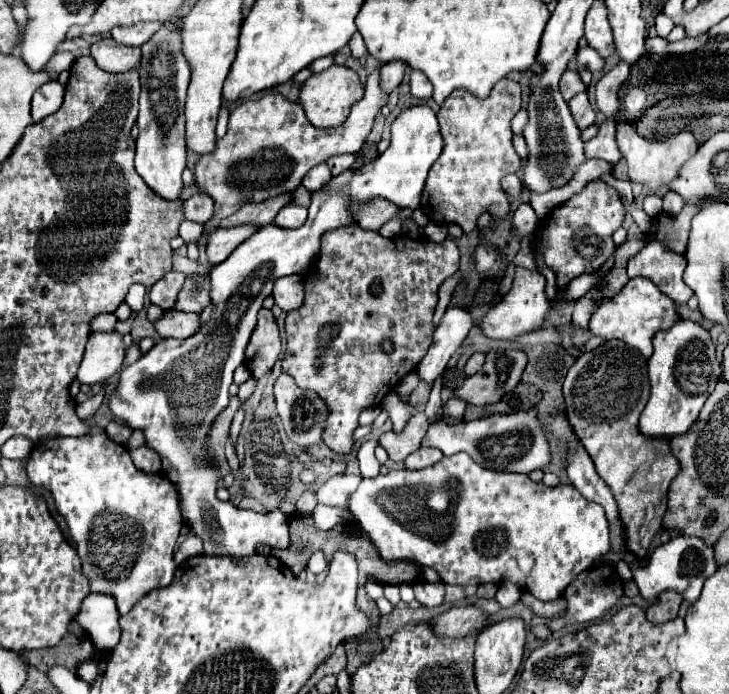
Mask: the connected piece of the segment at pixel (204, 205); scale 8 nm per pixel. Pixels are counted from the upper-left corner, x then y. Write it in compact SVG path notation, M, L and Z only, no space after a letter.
M203 192L193 194L191 198L183 200L183 212L185 212L185 220L205 224L213 216L213 200Z

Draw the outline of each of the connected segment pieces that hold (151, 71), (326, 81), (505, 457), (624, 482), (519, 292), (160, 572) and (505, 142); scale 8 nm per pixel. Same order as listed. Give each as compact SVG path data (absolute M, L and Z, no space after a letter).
M165 24L141 46L141 98L139 98L139 136L135 152L135 170L145 184L167 200L179 200L183 182L181 172L185 168L185 94L191 78L191 68L183 56L179 28L167 28Z
M331 66L319 74L313 74L309 80L305 80L305 84L299 90L299 104L305 110L307 120L315 126L315 128L335 128L341 126L349 112L351 106L363 96L363 86L359 82L359 76L355 70L345 68L345 66Z
M533 406L529 410L519 410L513 414L493 414L487 418L459 424L445 424L443 420L437 420L429 426L423 438L423 446L439 448L445 456L467 452L477 464L495 472L529 474L533 470L545 468L551 462L549 440L537 420L537 412Z
M609 340L599 348L577 358L577 362L569 368L569 374L565 376L563 396L567 406L567 420L575 436L581 440L581 444L589 452L599 478L611 488L617 500L619 520L625 532L625 548L629 548L629 552L633 550L637 558L645 558L653 536L661 530L661 524L663 524L663 514L667 510L667 488L673 482L673 478L679 474L679 462L671 454L669 442L665 438L657 438L657 440L647 438L637 428L639 414L649 400L647 360L625 342Z
M515 266L513 288L503 298L503 302L489 308L489 312L481 318L481 322L477 326L487 338L513 340L521 334L537 330L549 312L551 312L551 300L545 296L545 278L543 278L543 274L539 270L527 270L523 266Z
M91 424L91 434L87 436L81 436L81 438L53 438L51 442L43 442L43 444L37 444L27 460L27 474L29 474L29 480L35 484L35 486L41 486L41 488L47 488L53 498L55 498L55 504L57 504L57 510L59 514L67 520L69 524L69 530L71 530L71 538L77 546L77 552L81 556L81 562L83 562L83 572L87 578L91 578L91 592L109 592L115 596L117 600L117 608L121 614L127 614L133 604L137 604L137 600L141 600L145 594L149 594L151 590L155 588L163 588L167 586L174 578L175 571L178 566L174 562L175 542L179 538L179 530L181 530L181 524L183 524L183 518L181 518L181 510L179 510L179 494L177 494L177 488L169 482L169 478L165 478L163 474L145 474L145 472L139 472L131 458L129 458L129 452L125 446L121 444L115 444L113 440L107 438L105 430L99 428L97 424Z
M507 78L499 80L487 98L475 98L465 88L453 94L441 106L437 118L445 140L443 154L431 166L425 182L421 210L437 224L459 224L463 232L471 232L477 218L487 210L495 218L509 214L507 194L501 188L501 178L521 168L521 158L511 144L511 118L521 108L521 88Z

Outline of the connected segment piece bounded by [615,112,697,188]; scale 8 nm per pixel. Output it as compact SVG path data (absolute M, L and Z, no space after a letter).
M617 112L615 118L617 118L615 140L617 140L617 146L619 146L621 154L623 154L623 158L629 164L629 176L631 176L633 182L639 182L639 184L645 184L645 186L651 186L651 188L667 186L677 176L679 168L689 160L689 156L693 156L697 152L697 142L695 142L695 136L691 132L675 134L665 142L651 142L651 140L641 138L637 134L635 126L629 124L623 118L621 112Z

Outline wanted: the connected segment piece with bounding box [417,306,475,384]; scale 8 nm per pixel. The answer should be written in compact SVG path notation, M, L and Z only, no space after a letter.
M451 306L441 318L441 324L433 332L433 344L429 346L429 352L419 362L419 376L433 384L439 374L443 374L449 358L463 346L463 340L467 338L469 330L473 328L473 318L469 310Z

